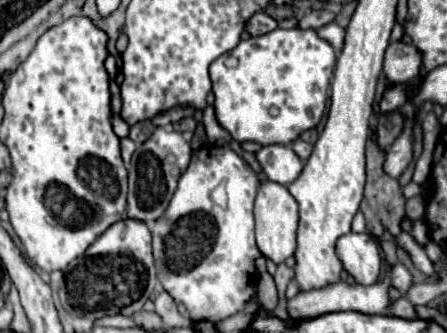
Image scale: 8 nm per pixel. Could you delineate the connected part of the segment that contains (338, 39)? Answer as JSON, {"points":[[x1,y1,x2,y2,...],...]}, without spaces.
{"points":[[326,24,318,30,318,36,322,36,324,40,328,40,330,44,334,44,334,48,340,52,342,44,344,44,344,28,340,28,338,24]]}

